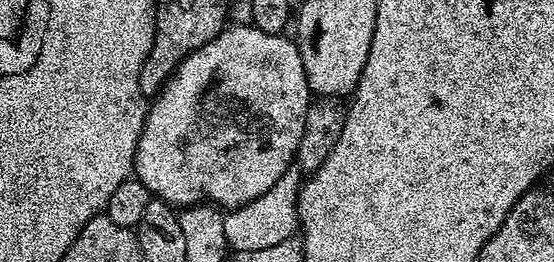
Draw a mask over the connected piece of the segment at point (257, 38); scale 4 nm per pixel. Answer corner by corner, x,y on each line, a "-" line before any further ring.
231,25
213,41
178,60
179,68
171,80
152,103
150,100
135,154
134,178
141,180
154,198
176,209
203,204
232,209
282,184
283,174
295,163
297,145
305,133
305,117
313,102
299,44
287,37
265,33
254,25

